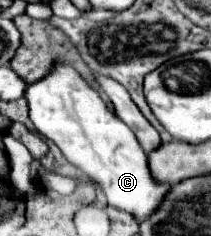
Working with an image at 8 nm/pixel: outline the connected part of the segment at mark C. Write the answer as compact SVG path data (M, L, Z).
M57 65L57 69L45 79L25 89L25 99L35 129L51 139L69 163L101 183L109 205L127 211L137 219L143 219L157 209L169 191L169 185L153 181L147 167L147 155L137 143L133 131L107 109L99 93L91 89L75 69Z

